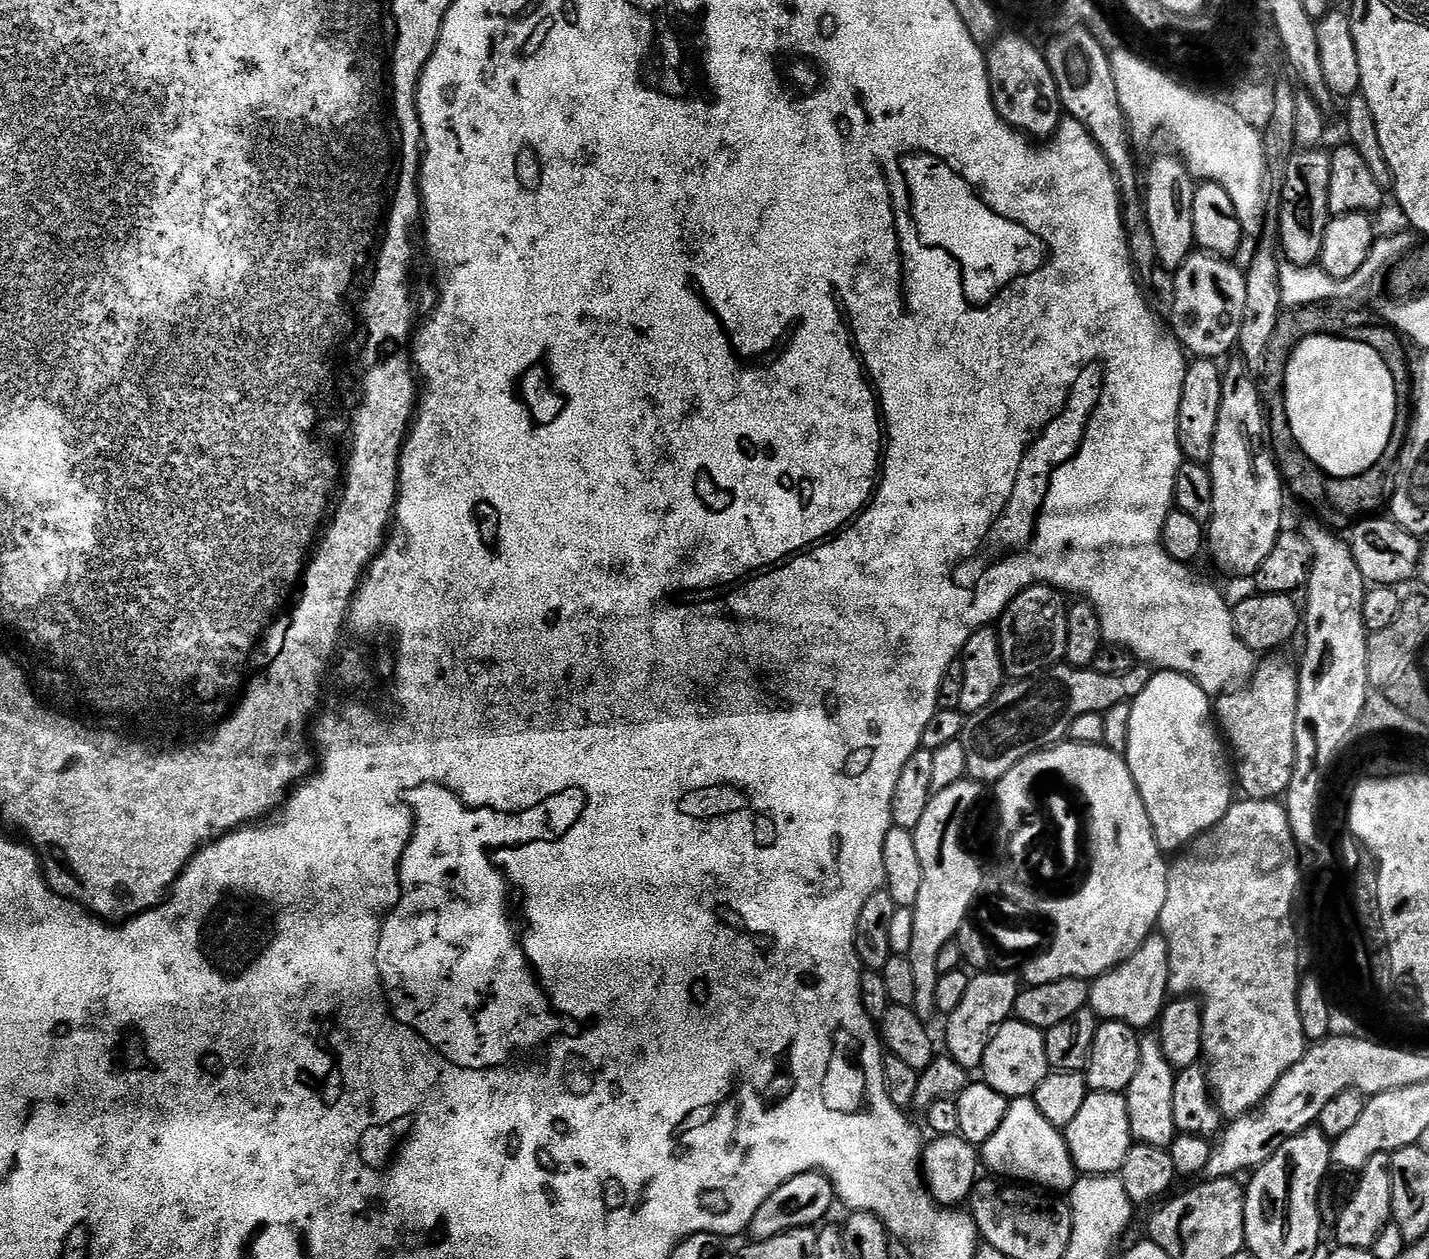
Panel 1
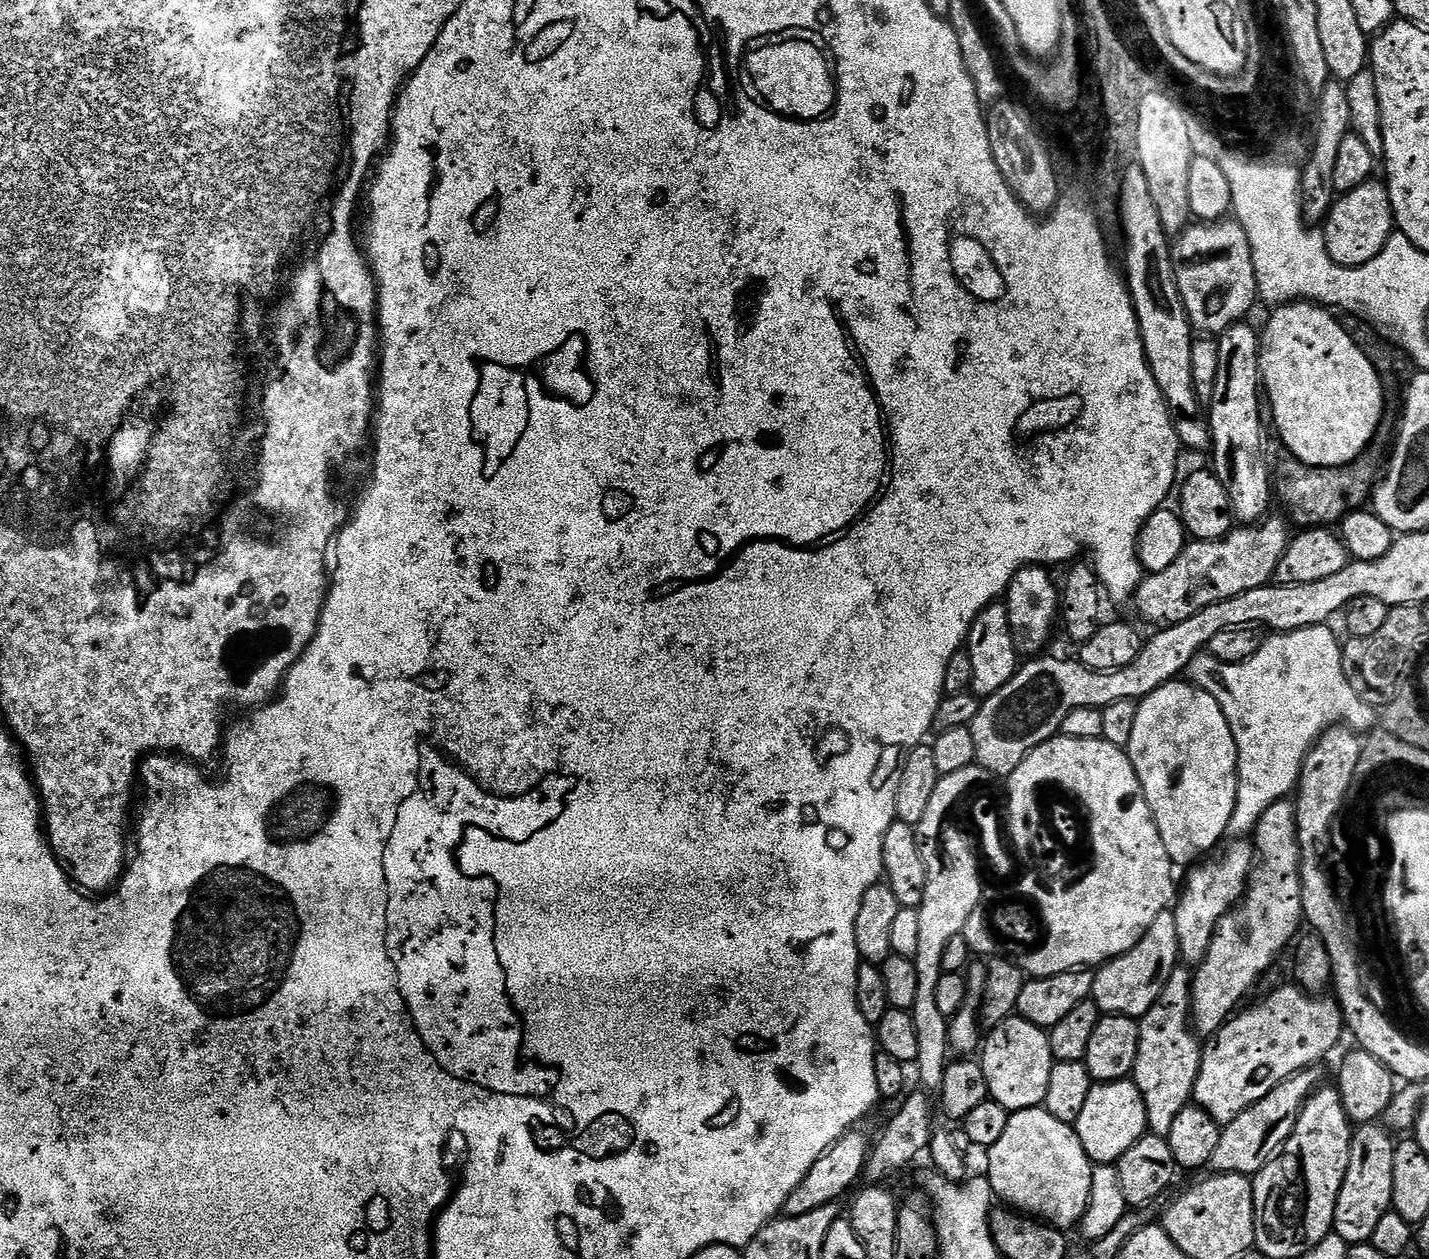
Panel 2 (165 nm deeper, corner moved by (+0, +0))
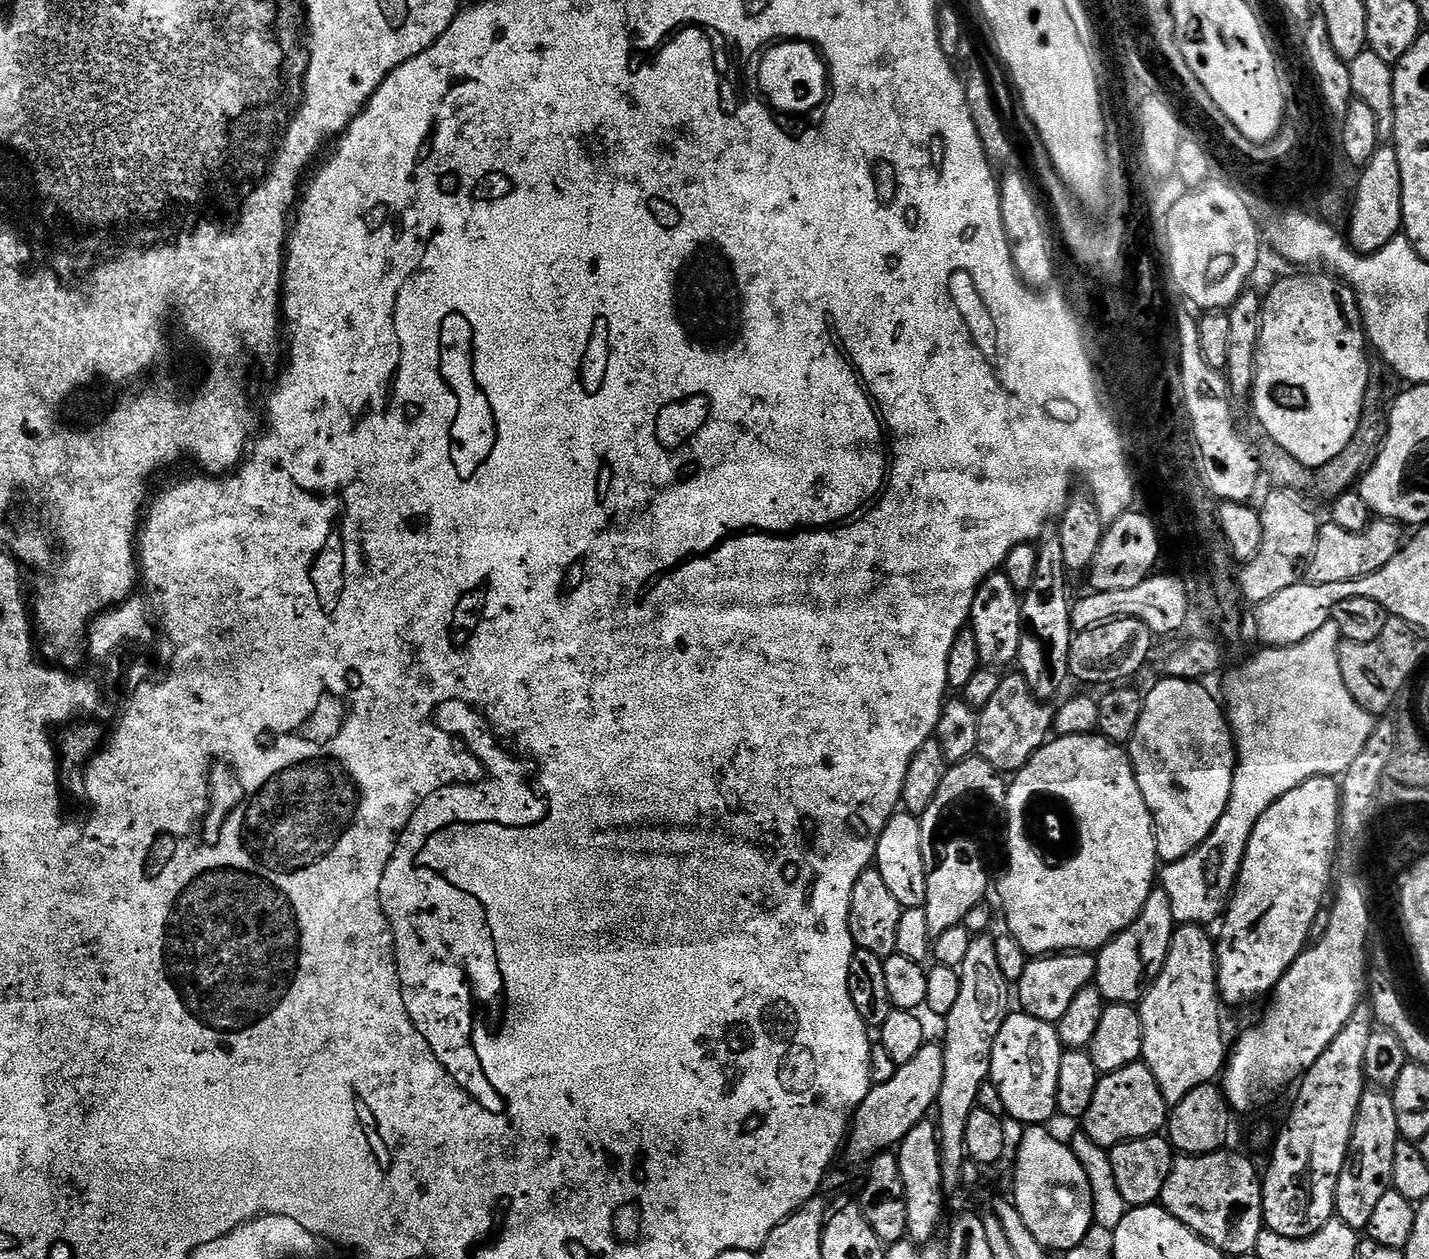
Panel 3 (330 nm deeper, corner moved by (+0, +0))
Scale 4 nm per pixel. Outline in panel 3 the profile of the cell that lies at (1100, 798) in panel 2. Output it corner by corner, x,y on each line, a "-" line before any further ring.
1099,734
1091,736
1056,736
1049,739
1043,748
1038,749
1030,758
1025,768
1011,777
1012,785
1008,788
1007,812
1016,812
1011,816
1012,832
1008,836
1008,845
1012,848
1012,872
1006,873
1004,894
998,904
1004,907
1004,920
1008,923
1007,935
1013,936
1029,957
1039,958
1049,954
1065,952
1095,953
1109,944
1115,936
1125,932
1140,916
1140,911
1152,897
1154,885
1158,880
1158,857
1156,854
1156,825
1152,823
1152,815
1142,798
1142,790
1138,790
1136,775
1132,769
1132,761
1121,745
1112,744

